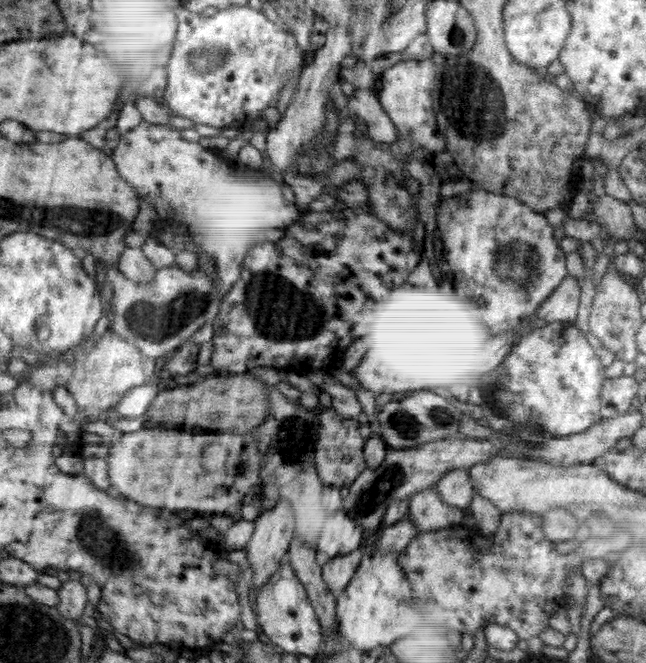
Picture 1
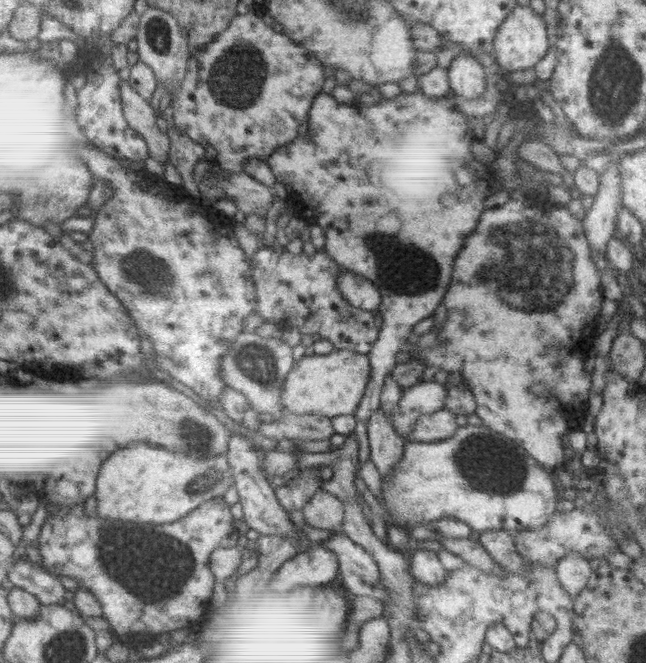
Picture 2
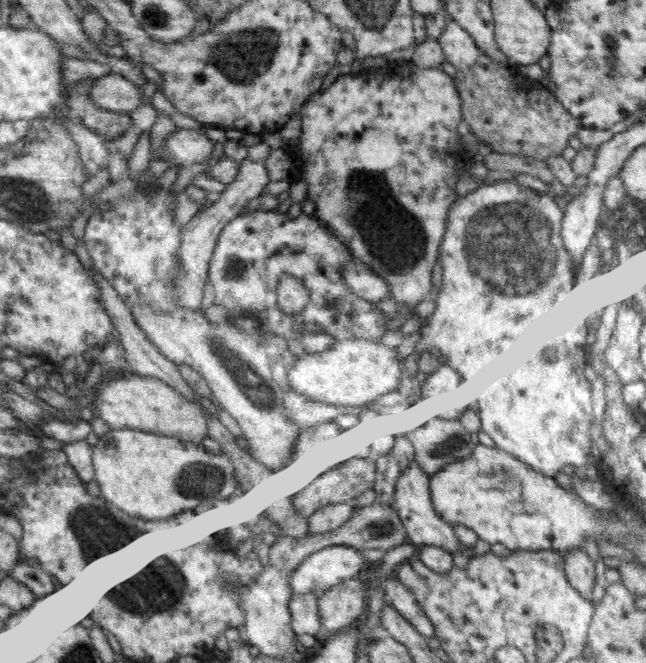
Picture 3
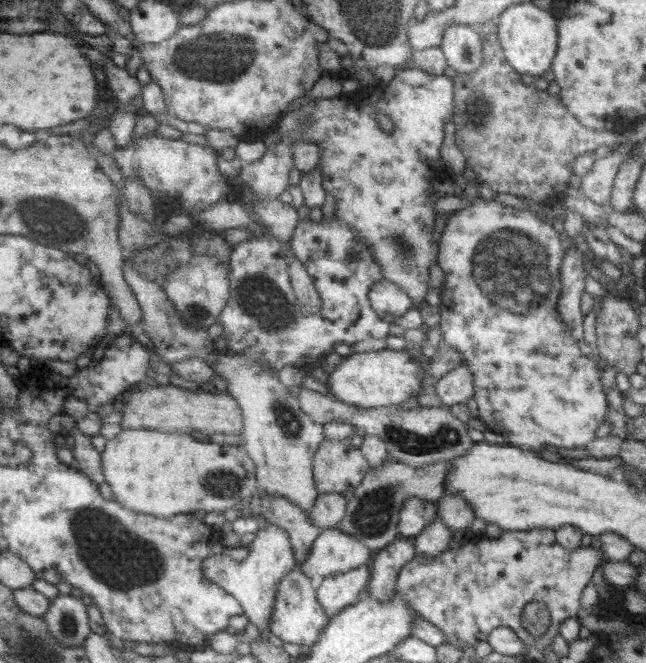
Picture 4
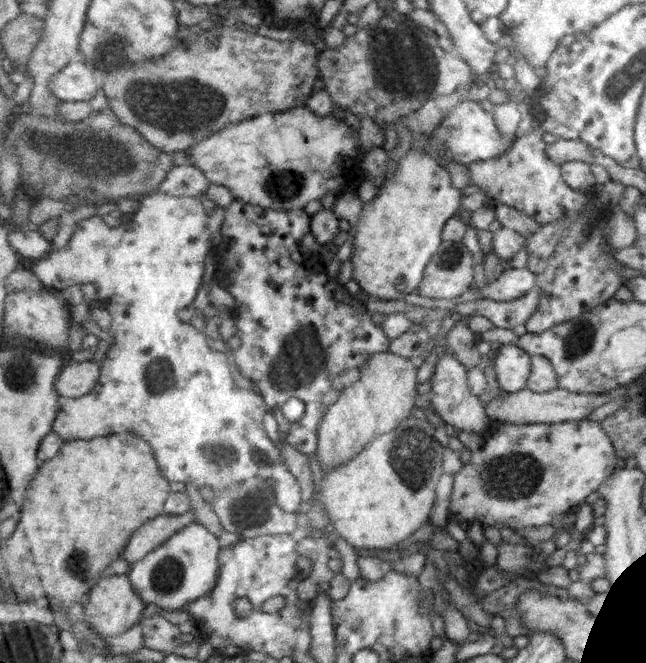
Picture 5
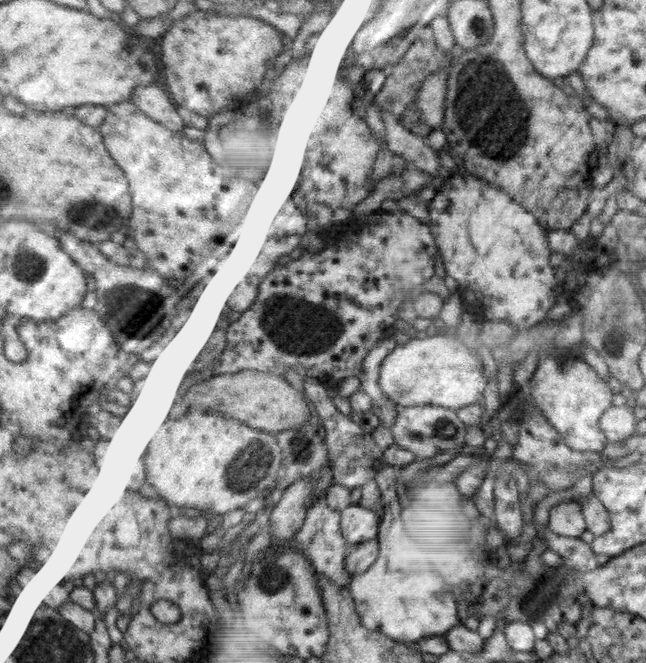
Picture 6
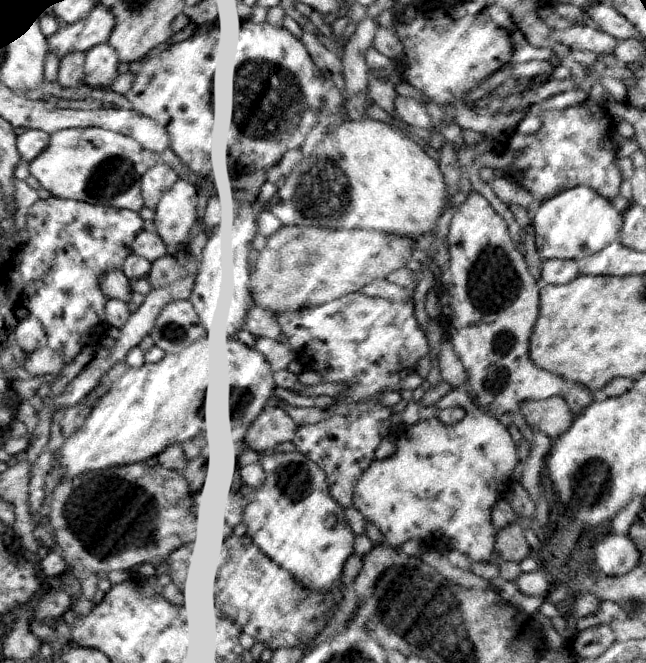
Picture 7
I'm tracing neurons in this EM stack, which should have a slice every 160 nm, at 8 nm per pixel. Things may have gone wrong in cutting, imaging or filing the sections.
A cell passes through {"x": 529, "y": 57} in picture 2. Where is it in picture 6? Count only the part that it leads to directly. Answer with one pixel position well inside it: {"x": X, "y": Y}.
{"x": 559, "y": 33}

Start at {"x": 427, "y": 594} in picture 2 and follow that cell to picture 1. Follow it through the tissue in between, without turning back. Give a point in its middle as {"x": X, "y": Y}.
{"x": 462, "y": 582}

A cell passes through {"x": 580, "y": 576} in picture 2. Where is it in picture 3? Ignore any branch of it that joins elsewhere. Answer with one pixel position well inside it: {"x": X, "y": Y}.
{"x": 578, "y": 567}

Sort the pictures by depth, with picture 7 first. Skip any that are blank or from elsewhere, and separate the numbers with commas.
7, 5, 6, 1, 4, 3, 2

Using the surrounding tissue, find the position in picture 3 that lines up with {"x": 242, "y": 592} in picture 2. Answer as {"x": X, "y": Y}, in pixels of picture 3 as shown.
{"x": 245, "y": 613}

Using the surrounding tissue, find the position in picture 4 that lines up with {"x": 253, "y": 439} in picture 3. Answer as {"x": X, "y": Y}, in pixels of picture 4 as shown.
{"x": 265, "y": 442}

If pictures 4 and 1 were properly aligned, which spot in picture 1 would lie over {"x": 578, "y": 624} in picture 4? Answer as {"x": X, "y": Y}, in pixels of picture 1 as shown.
{"x": 572, "y": 628}

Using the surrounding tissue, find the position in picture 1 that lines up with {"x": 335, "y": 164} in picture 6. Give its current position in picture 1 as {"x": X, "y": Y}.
{"x": 315, "y": 150}

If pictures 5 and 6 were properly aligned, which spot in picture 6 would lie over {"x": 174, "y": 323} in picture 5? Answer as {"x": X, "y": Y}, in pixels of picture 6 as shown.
{"x": 291, "y": 208}

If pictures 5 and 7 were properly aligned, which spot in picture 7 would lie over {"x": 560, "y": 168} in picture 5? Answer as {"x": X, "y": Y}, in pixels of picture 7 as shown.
{"x": 35, "y": 337}

